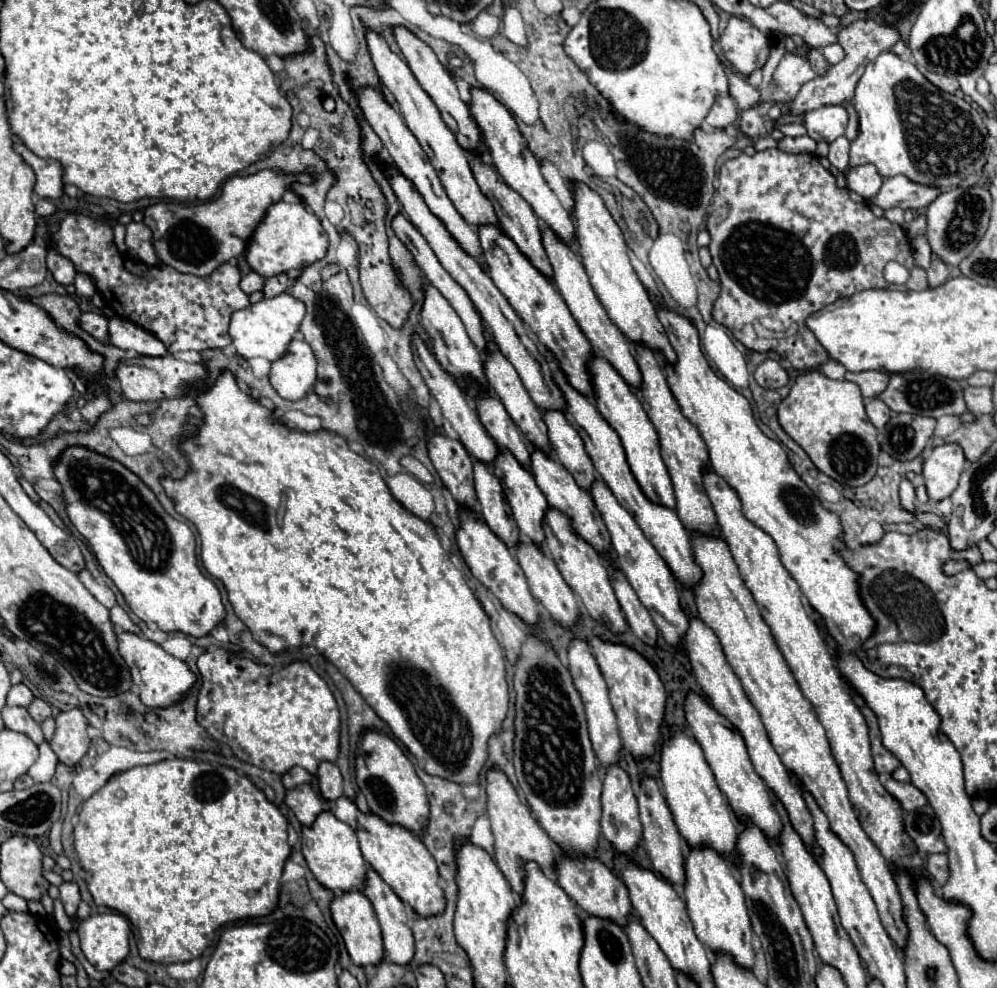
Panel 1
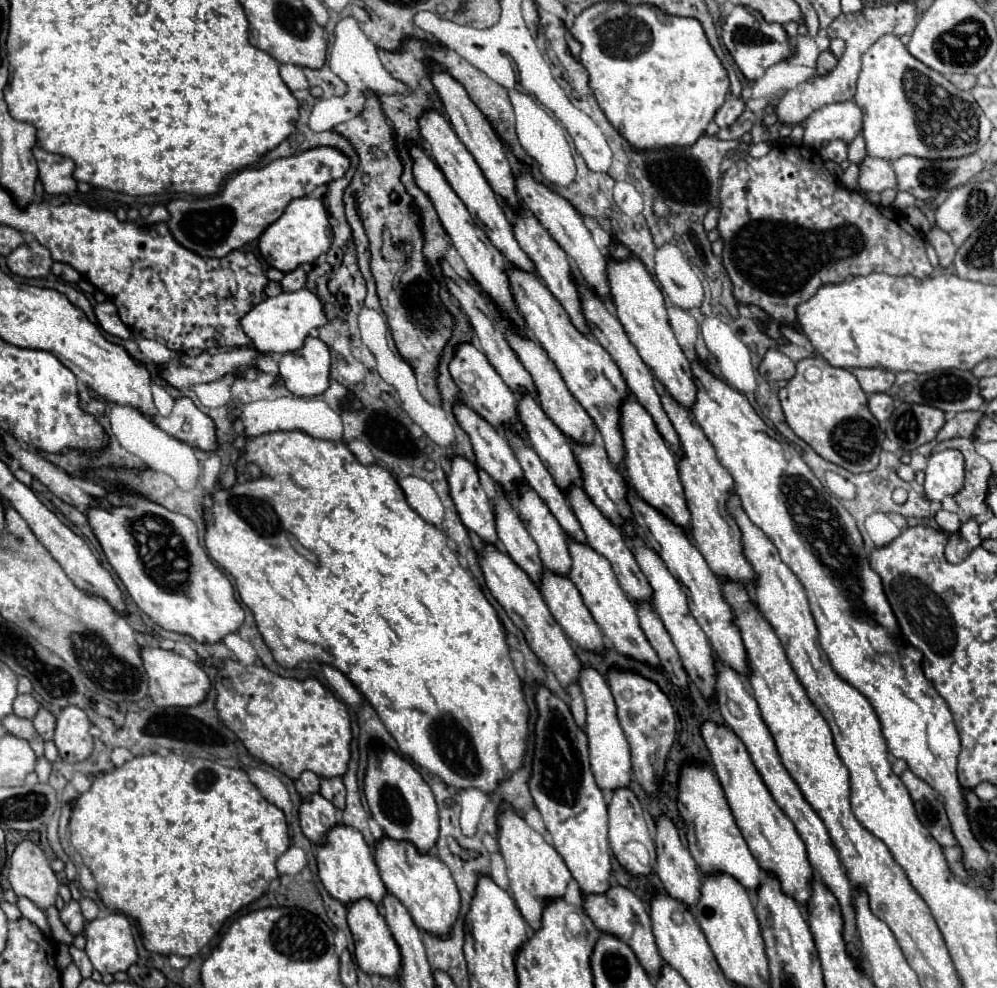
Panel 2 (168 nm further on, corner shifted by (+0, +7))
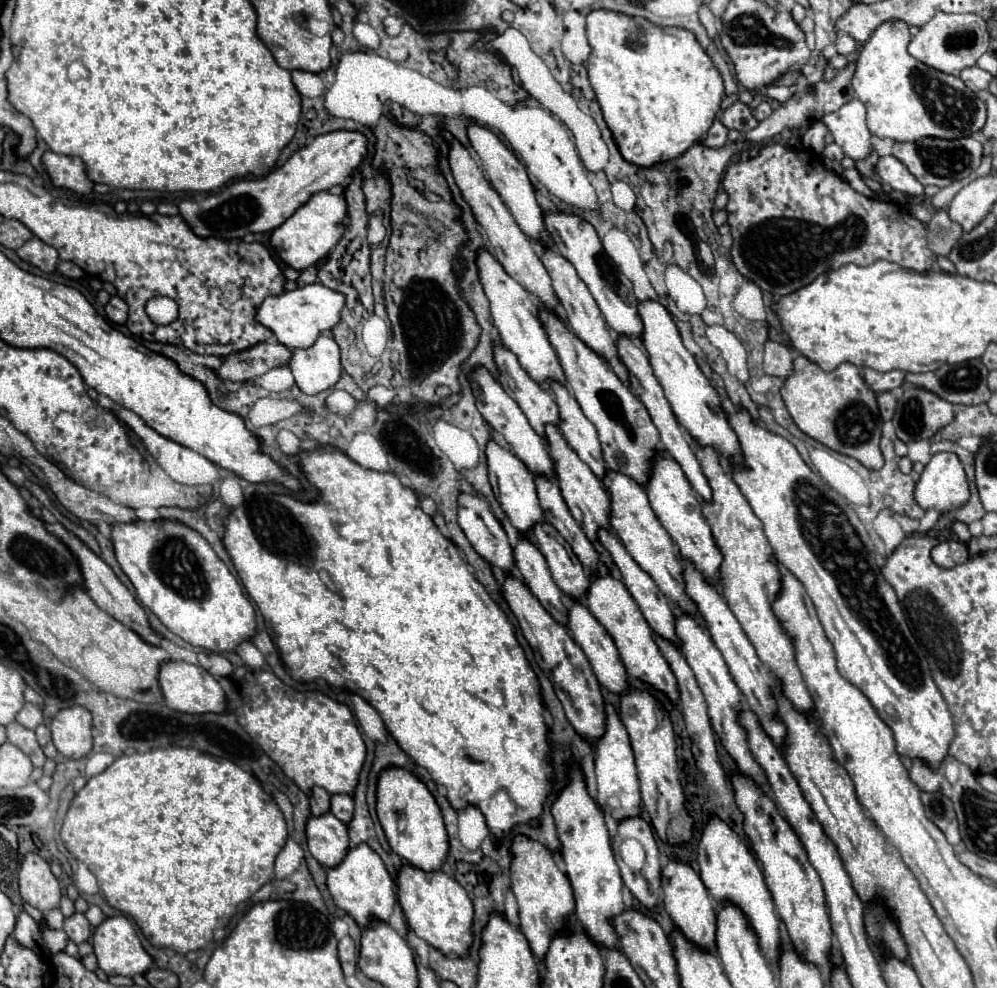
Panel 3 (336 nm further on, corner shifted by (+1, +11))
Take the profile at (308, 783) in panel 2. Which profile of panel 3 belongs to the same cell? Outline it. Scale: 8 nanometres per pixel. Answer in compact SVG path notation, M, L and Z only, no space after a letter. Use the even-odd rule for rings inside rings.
M314 788L312 796L310 796L310 806L312 806L314 816L324 816L330 810L328 792L324 788Z

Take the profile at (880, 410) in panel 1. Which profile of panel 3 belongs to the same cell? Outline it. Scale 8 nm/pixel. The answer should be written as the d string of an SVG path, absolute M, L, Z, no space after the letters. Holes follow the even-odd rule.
M890 392L878 394L878 406L880 406L882 420L892 420L896 410L896 398Z

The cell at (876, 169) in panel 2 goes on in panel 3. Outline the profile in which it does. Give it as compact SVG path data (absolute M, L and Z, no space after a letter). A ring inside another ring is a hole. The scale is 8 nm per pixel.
M882 156L876 164L878 168L878 176L888 182L894 190L898 192L906 192L912 196L922 196L924 194L924 186L908 172L908 168L894 156Z

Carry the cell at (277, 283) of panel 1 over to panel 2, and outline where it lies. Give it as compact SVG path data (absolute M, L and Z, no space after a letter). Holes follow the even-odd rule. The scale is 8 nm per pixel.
M295 268L293 272L287 272L279 284L281 284L281 288L285 292L293 292L293 290L303 288L305 286L305 270L303 268Z

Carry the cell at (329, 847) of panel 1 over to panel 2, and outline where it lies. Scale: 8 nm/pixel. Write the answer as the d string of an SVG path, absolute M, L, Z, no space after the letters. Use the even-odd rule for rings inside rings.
M335 824L327 834L325 842L317 844L317 868L319 868L319 878L325 886L325 890L339 902L349 904L359 898L369 898L375 904L381 902L381 898L387 894L385 884L379 878L373 850L365 842L363 834L355 830L353 826L345 824Z

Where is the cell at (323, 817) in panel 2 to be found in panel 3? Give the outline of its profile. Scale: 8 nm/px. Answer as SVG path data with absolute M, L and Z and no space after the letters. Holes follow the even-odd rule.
M330 812L320 818L310 818L310 824L306 826L306 836L312 856L324 868L338 866L350 848L348 828Z

